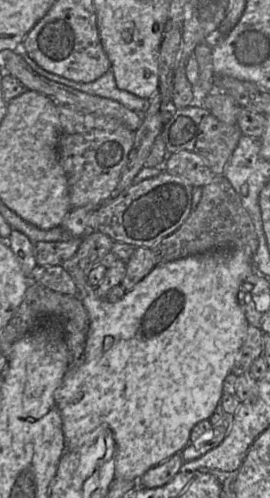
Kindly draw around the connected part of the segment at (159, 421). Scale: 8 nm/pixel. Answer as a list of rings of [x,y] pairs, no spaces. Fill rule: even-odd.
[[[243,250],[215,251],[158,264],[145,278],[130,291],[126,291],[124,296],[116,302],[109,302],[106,298],[99,297],[95,288],[88,283],[83,270],[75,263],[68,260],[63,263],[63,267],[72,277],[77,288],[77,298],[82,301],[88,314],[84,360],[81,364],[69,368],[61,385],[54,393],[55,403],[62,417],[66,450],[74,447],[99,427],[104,426],[112,430],[115,443],[115,479],[138,481],[150,468],[162,463],[174,454],[180,453],[190,443],[192,428],[198,422],[209,419],[216,406],[221,403],[223,382],[232,371],[249,325],[238,302],[238,293],[243,283],[254,271],[253,256]],[[106,336],[111,336],[114,339],[112,347],[108,350],[104,350],[103,347]]]

